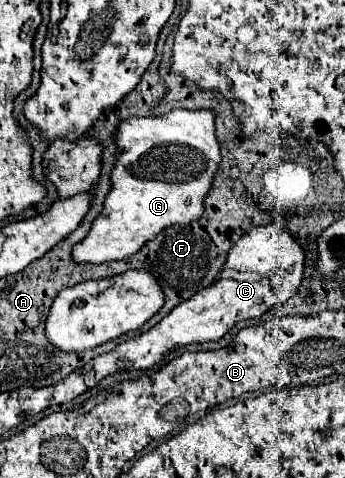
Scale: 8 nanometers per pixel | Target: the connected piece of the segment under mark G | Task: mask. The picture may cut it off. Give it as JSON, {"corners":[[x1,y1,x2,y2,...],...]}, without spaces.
{"corners":[[174,109,160,117,130,117,126,121,120,121,114,133,114,143,118,153,110,173,112,187,104,199,100,215,92,223,92,229,72,249,72,261,76,263,98,265,106,261,124,259,136,253,146,241,150,241,162,229,198,219,204,209,202,201,210,189,212,175,216,173,220,161,220,147,214,135,214,113,204,109]]}

